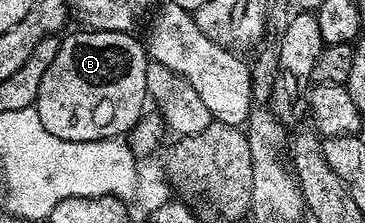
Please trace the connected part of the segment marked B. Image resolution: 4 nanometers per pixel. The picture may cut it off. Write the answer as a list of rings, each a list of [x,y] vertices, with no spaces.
[[[82,31],[71,37],[63,36],[60,40],[60,51],[56,51],[56,59],[48,63],[48,71],[44,71],[44,79],[40,79],[40,91],[36,108],[40,115],[40,123],[56,139],[69,141],[109,141],[129,134],[134,124],[144,115],[148,94],[146,92],[145,73],[148,64],[146,46],[141,40],[134,38],[133,32],[117,33],[116,31]]]

